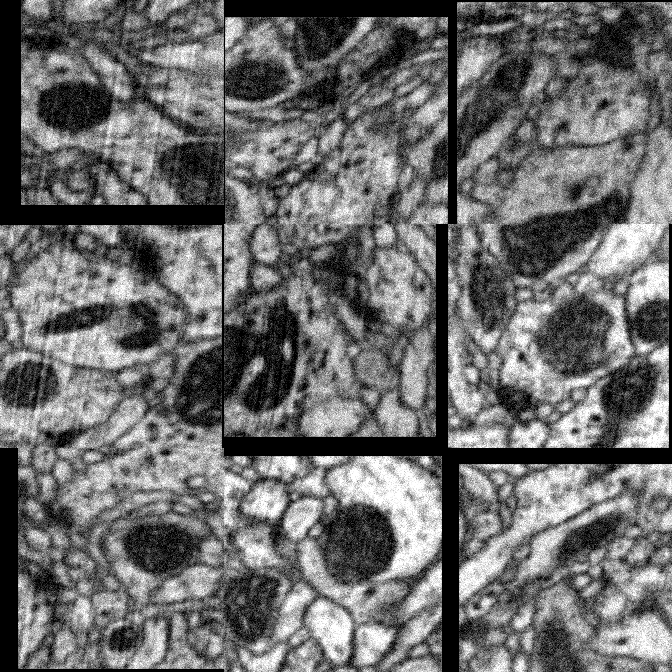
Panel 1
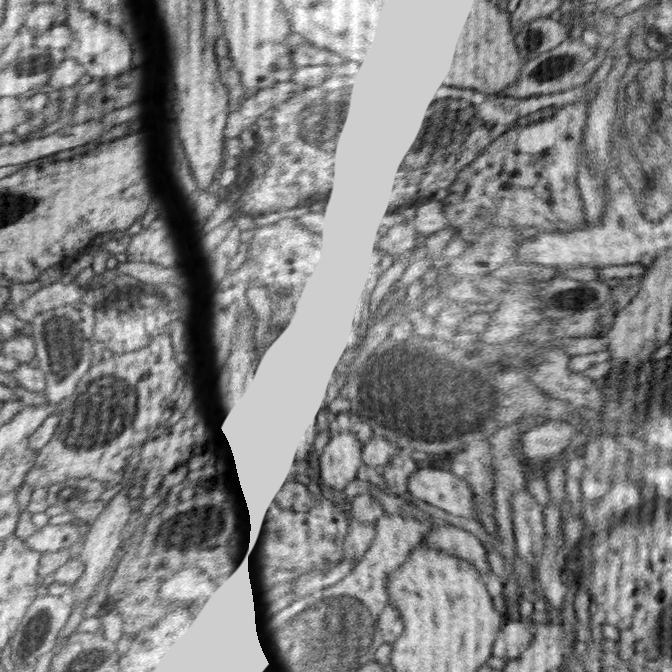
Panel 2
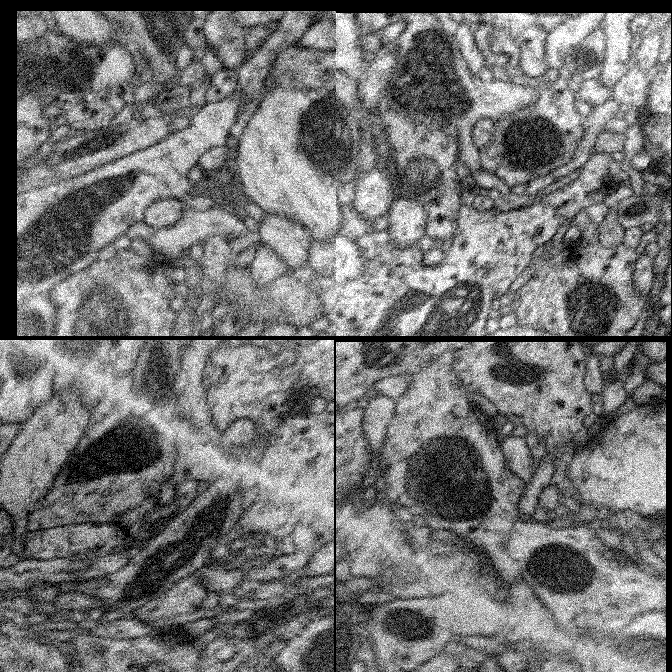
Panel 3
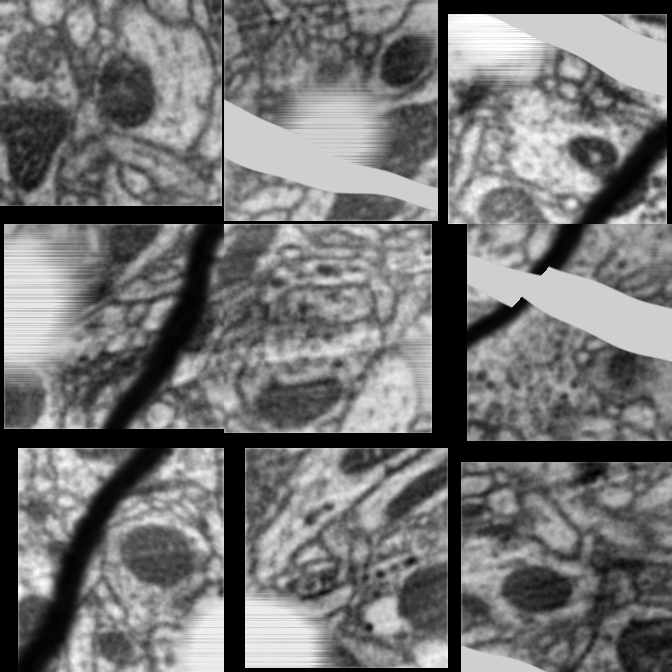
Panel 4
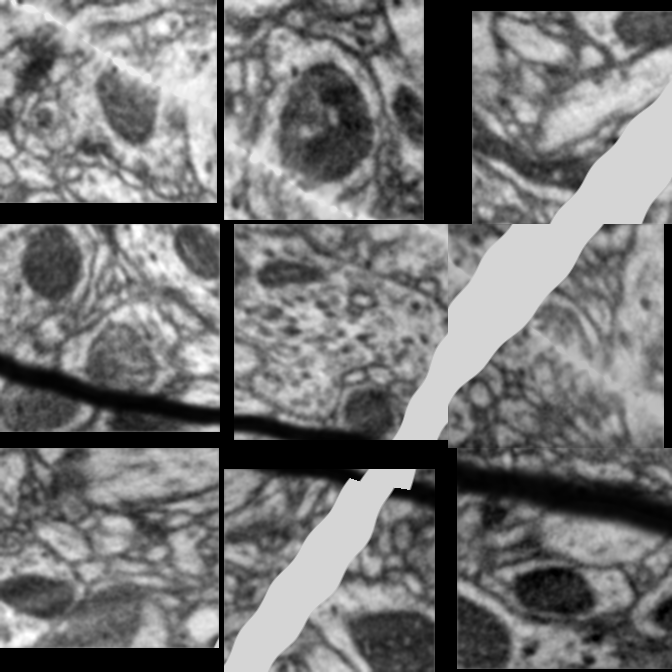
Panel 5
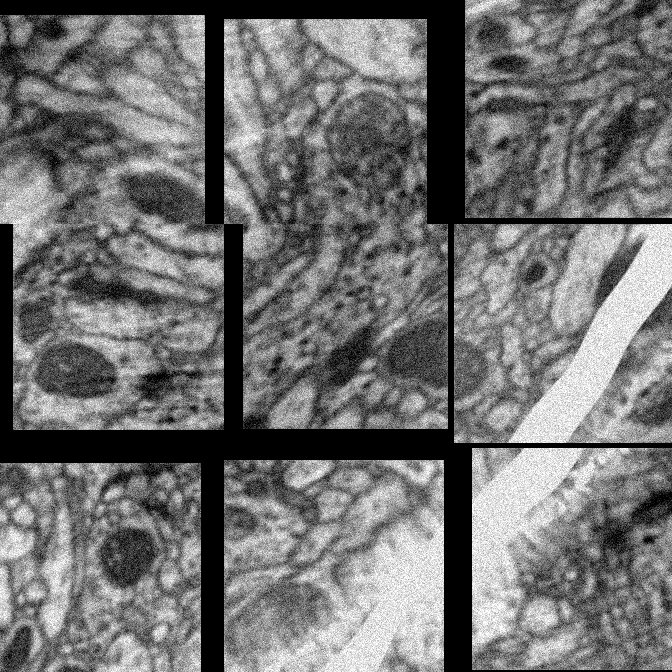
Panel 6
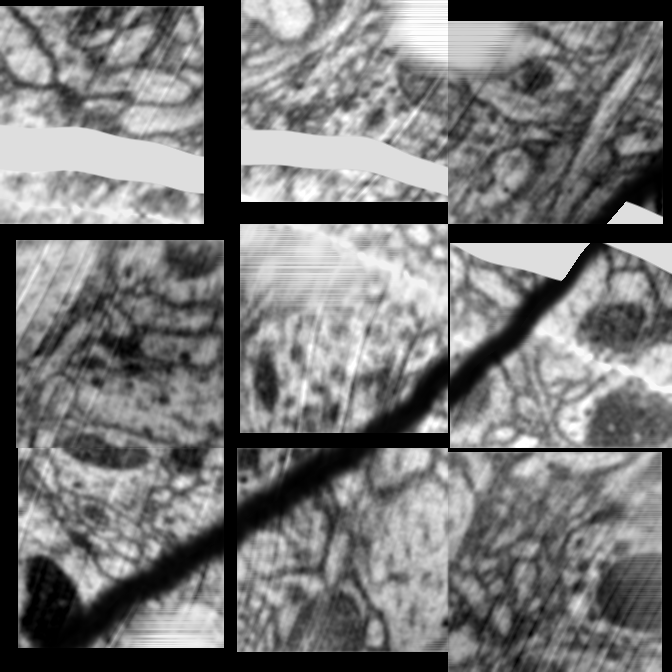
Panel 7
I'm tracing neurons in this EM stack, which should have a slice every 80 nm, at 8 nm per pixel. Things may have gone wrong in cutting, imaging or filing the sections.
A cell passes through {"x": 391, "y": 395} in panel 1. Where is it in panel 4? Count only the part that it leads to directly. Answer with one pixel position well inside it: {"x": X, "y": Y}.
{"x": 171, "y": 1}

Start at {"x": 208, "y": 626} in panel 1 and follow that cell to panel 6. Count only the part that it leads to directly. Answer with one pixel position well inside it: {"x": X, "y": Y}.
{"x": 124, "y": 566}

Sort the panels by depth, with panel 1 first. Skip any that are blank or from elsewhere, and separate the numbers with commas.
1, 3, 4, 5, 7, 6, 2

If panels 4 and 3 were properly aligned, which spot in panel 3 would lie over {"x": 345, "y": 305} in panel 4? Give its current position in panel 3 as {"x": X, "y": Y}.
{"x": 56, "y": 542}

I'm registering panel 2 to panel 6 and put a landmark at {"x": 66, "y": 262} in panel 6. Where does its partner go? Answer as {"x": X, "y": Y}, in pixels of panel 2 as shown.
{"x": 89, "y": 265}

